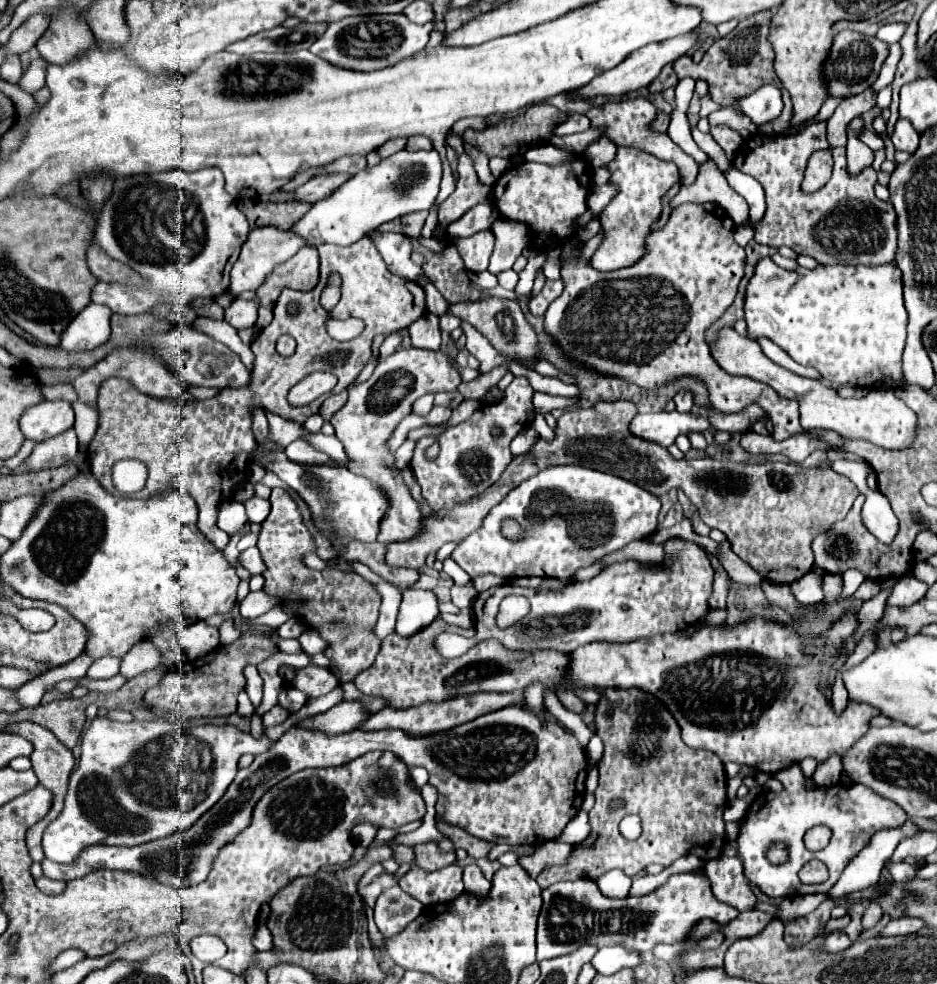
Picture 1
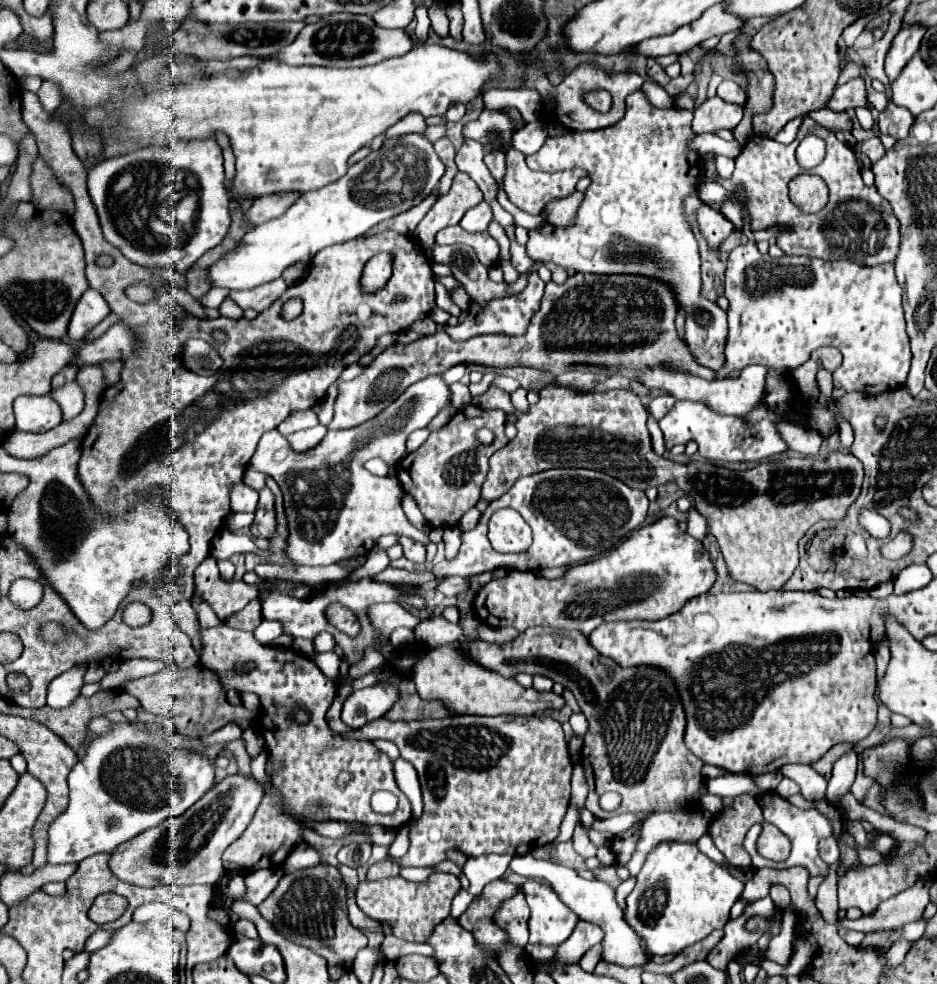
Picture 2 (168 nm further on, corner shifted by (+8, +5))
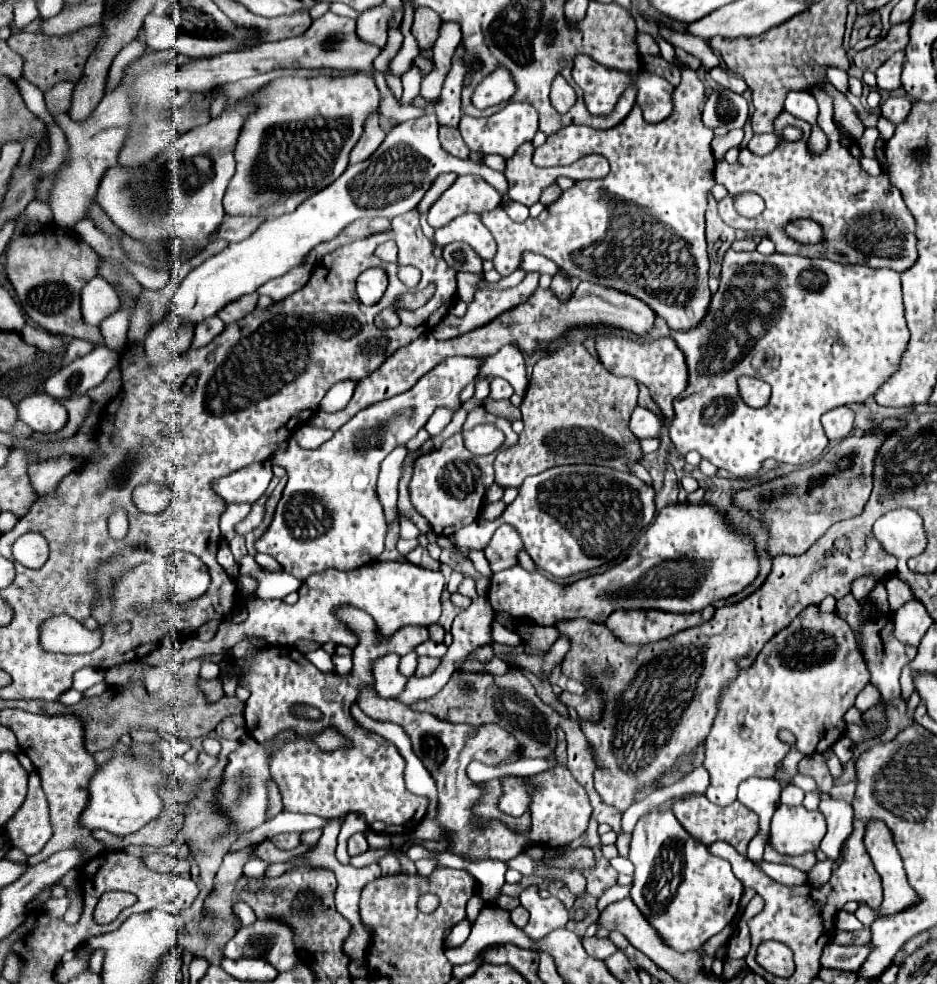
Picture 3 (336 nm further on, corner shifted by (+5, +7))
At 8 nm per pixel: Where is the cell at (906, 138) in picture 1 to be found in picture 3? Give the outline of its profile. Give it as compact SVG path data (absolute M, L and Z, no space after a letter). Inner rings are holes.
M889 97L883 105L881 105L881 115L887 117L891 123L901 123L907 113L911 111L911 101L907 97Z

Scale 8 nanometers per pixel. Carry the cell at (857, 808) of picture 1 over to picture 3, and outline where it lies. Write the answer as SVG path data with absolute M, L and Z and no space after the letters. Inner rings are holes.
M779 805L771 819L771 843L779 853L803 855L815 851L825 837L827 825L819 811Z

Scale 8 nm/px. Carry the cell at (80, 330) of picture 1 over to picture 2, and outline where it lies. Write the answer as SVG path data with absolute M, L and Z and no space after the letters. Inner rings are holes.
M88 289L80 297L72 313L72 319L68 325L68 337L74 341L82 341L88 335L88 331L92 331L108 313L110 313L110 307L104 301L104 297L98 291Z

